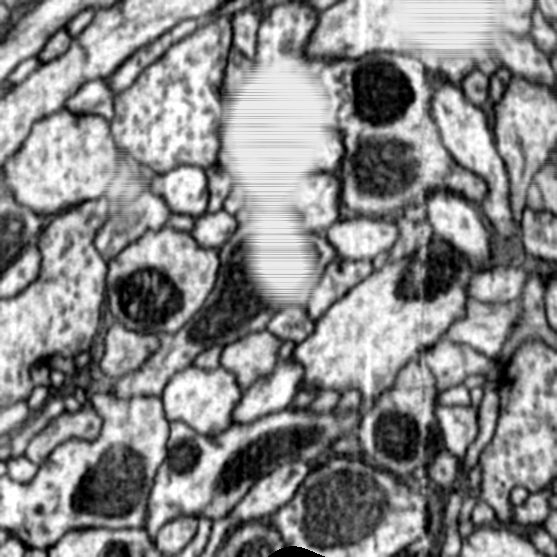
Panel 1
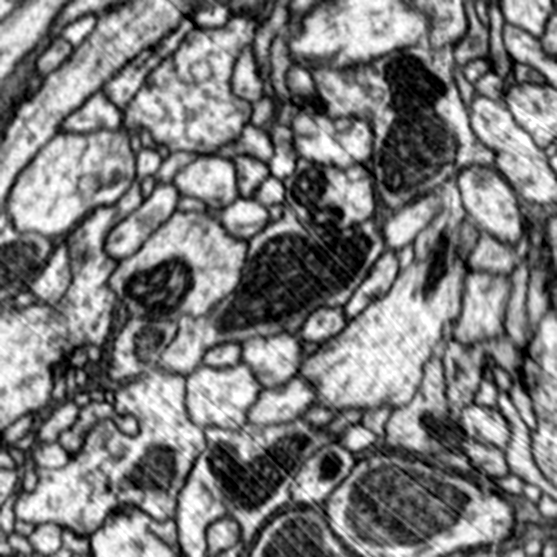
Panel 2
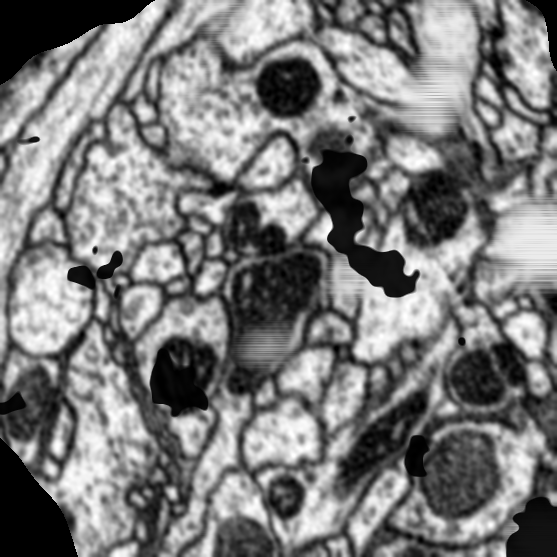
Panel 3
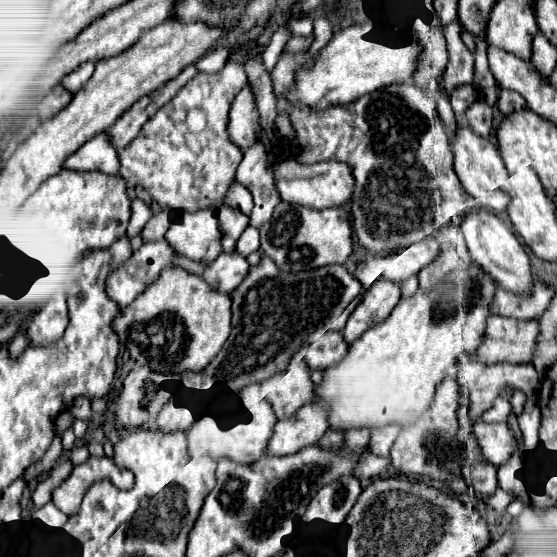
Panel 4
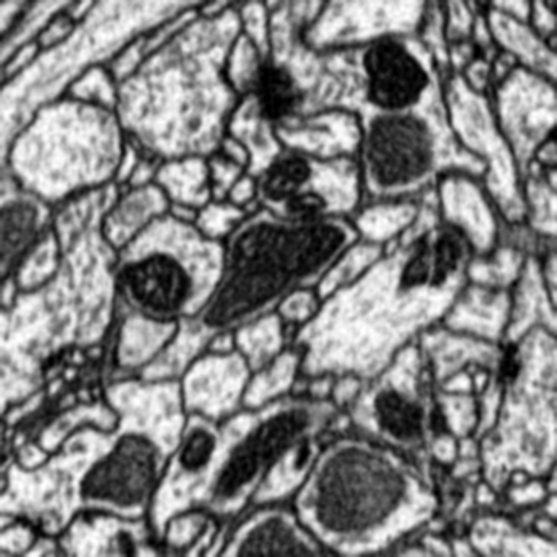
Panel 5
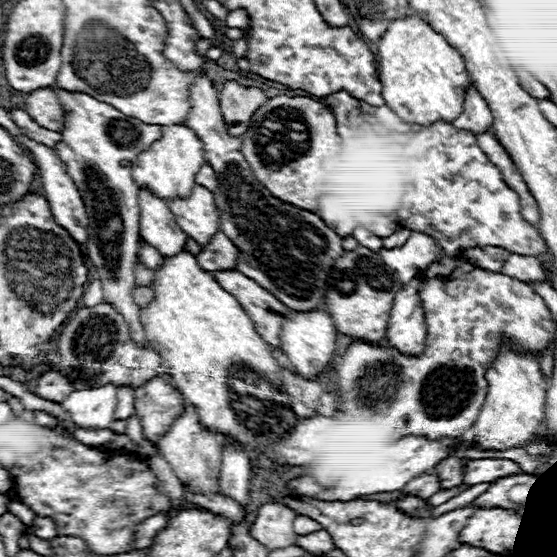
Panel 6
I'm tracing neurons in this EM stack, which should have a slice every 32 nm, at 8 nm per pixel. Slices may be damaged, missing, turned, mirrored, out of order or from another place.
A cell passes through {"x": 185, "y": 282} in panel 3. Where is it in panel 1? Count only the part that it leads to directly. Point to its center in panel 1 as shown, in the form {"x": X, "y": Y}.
{"x": 183, "y": 223}

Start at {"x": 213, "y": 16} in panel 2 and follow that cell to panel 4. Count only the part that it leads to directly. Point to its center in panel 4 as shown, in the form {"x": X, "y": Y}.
{"x": 214, "y": 62}

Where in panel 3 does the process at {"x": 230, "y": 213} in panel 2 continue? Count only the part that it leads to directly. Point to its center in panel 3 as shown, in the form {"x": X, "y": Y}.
{"x": 208, "y": 281}

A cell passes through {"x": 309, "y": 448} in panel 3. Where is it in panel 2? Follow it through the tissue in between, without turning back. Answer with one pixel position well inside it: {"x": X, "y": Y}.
{"x": 218, "y": 399}

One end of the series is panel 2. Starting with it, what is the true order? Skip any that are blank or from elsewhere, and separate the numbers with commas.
2, 4, 5, 1, 6, 3

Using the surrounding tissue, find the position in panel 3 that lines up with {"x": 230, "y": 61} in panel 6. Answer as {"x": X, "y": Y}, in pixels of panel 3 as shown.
{"x": 167, "y": 475}

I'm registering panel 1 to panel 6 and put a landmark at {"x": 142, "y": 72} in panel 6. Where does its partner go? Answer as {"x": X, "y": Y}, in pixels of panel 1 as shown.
{"x": 116, "y": 453}

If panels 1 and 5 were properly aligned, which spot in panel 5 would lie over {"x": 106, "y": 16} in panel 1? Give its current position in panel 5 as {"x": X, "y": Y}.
{"x": 110, "y": 0}

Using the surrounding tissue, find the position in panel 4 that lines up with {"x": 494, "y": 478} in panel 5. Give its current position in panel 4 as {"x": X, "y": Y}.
{"x": 540, "y": 505}

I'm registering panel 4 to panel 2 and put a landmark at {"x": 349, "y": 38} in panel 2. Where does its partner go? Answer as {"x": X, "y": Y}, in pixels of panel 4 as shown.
{"x": 331, "y": 84}

